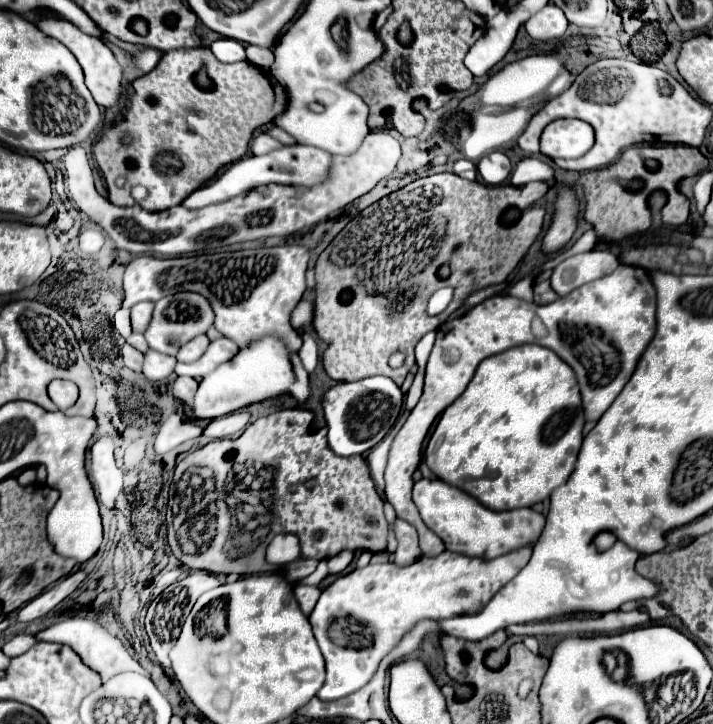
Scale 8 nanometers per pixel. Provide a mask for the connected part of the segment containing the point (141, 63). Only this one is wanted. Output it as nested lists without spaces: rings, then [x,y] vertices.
[[[148,47],[148,49],[130,51],[128,55],[130,55],[132,63],[134,63],[142,73],[150,73],[150,71],[160,63],[160,59],[162,59],[164,53],[162,53],[160,49],[152,49],[152,47]]]

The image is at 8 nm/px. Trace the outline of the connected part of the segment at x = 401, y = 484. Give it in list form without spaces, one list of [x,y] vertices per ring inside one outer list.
[[[620,265],[614,273],[582,285],[566,297],[560,297],[548,305],[526,303],[512,295],[496,295],[472,307],[462,317],[440,325],[434,349],[426,365],[422,397],[394,437],[384,471],[384,495],[394,507],[396,517],[416,527],[422,555],[436,557],[444,551],[444,545],[440,537],[436,537],[436,533],[426,529],[416,505],[412,503],[412,475],[418,469],[422,443],[430,425],[466,389],[482,359],[524,343],[536,343],[552,349],[576,373],[586,421],[598,421],[634,373],[640,355],[654,337],[654,331],[656,291],[648,279],[646,269],[630,265]]]

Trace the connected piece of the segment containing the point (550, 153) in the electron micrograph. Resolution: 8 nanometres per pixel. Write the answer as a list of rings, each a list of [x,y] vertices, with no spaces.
[[[556,119],[540,135],[540,153],[550,159],[576,159],[594,145],[594,131],[580,119]]]

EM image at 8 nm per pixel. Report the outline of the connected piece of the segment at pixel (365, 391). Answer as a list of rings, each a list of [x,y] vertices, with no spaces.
[[[366,377],[352,383],[338,383],[324,391],[322,409],[328,427],[328,445],[340,457],[362,455],[370,451],[380,439],[380,431],[388,431],[400,411],[402,391],[388,377]]]

